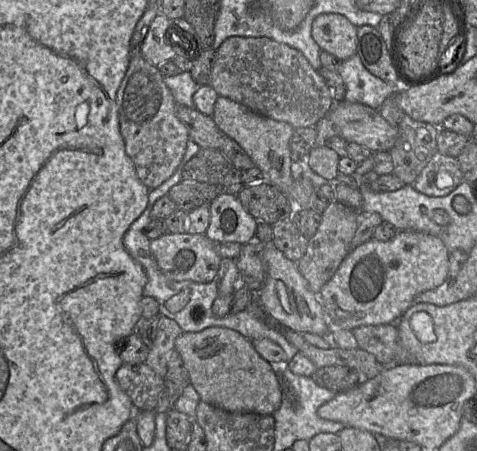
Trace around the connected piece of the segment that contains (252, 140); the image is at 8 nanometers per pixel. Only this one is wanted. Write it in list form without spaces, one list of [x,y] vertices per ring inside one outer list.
[[[218,96],[211,117],[223,135],[238,143],[254,165],[261,170],[265,179],[290,201],[291,186],[294,179],[291,171],[293,160],[289,149],[289,141],[295,133],[295,129],[286,122],[261,116],[223,96]]]

